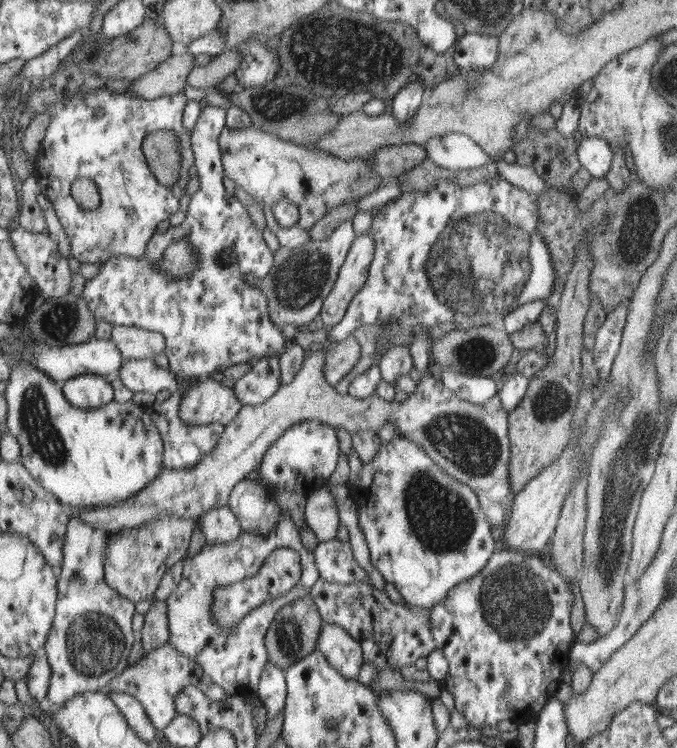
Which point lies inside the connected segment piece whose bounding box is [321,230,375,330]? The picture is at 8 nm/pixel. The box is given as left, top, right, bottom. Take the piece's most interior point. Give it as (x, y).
(354, 272)

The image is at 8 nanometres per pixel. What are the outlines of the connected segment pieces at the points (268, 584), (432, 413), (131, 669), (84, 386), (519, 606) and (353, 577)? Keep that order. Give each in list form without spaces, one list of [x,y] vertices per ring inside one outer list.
[[[277,548],[267,557],[256,576],[213,588],[213,594],[216,595],[214,604],[212,604],[214,623],[222,631],[230,632],[253,609],[266,604],[266,601],[278,600],[280,596],[284,596],[284,593],[287,593],[300,577],[301,558],[299,552],[291,548]]]
[[[324,346],[314,347],[306,355],[302,367],[295,375],[292,382],[281,386],[274,396],[257,406],[244,406],[237,418],[228,423],[223,430],[220,440],[215,444],[210,454],[206,454],[198,464],[183,469],[165,469],[148,486],[139,490],[134,496],[115,505],[88,507],[83,509],[68,509],[70,517],[77,516],[84,524],[108,532],[121,531],[141,527],[144,523],[159,519],[166,513],[174,513],[183,519],[199,517],[203,512],[229,504],[229,496],[233,488],[245,476],[257,470],[268,448],[273,446],[289,428],[305,420],[318,420],[333,427],[342,427],[354,434],[359,430],[372,430],[376,434],[387,422],[397,426],[399,434],[416,441],[450,476],[466,484],[474,484],[478,488],[477,496],[482,496],[481,508],[486,508],[486,516],[490,516],[490,524],[494,530],[502,530],[509,522],[512,512],[513,493],[512,484],[509,483],[509,458],[512,454],[512,443],[509,440],[509,412],[506,411],[500,396],[492,396],[483,405],[464,401],[452,389],[446,388],[442,381],[436,380],[426,374],[417,389],[409,395],[405,402],[387,402],[377,393],[370,394],[367,398],[358,399],[349,394],[340,395],[336,392],[325,377],[326,349]]]
[[[170,644],[146,652],[140,661],[126,666],[125,671],[116,676],[116,679],[111,680],[108,687],[111,691],[130,693],[130,696],[141,701],[149,719],[153,721],[154,728],[164,732],[177,715],[176,698],[178,694],[184,687],[190,685],[199,687],[204,693],[212,692],[213,697],[222,703],[229,701],[231,697],[222,688],[216,689],[212,678],[208,677],[205,670],[190,659],[190,656],[184,656]]]
[[[89,374],[75,376],[62,384],[66,396],[66,402],[74,408],[82,410],[96,410],[105,407],[112,402],[115,394],[112,394],[110,381],[103,376]]]
[[[500,548],[498,552],[494,552],[492,559],[486,563],[486,566],[472,578],[458,583],[446,599],[440,604],[430,609],[430,634],[436,649],[443,652],[448,660],[449,670],[446,679],[446,690],[452,694],[454,698],[455,711],[460,712],[468,721],[469,726],[480,731],[483,726],[491,726],[497,728],[498,722],[502,720],[511,720],[518,722],[527,722],[536,718],[537,714],[544,708],[550,698],[556,695],[556,691],[560,687],[560,678],[562,677],[562,666],[558,662],[558,650],[566,650],[568,642],[572,638],[572,624],[570,624],[570,608],[572,608],[572,594],[570,587],[561,573],[556,570],[550,570],[546,564],[542,564],[542,559],[538,555],[519,552],[518,550],[509,550]]]
[[[334,538],[320,541],[313,550],[321,578],[338,584],[363,583],[369,577],[360,566],[350,547],[350,541]]]

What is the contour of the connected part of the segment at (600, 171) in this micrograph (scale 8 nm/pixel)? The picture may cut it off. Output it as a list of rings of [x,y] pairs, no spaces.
[[[583,136],[576,146],[579,164],[596,179],[604,179],[613,165],[613,153],[609,140]]]

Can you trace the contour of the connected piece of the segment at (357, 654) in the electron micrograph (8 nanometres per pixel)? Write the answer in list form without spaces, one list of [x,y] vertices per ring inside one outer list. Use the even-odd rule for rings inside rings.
[[[326,623],[318,639],[318,650],[322,651],[326,661],[334,666],[334,671],[348,679],[356,680],[365,660],[364,652],[360,642],[350,637],[346,630]]]

